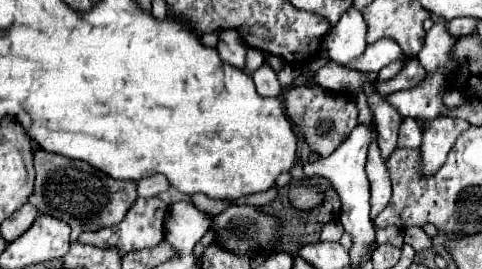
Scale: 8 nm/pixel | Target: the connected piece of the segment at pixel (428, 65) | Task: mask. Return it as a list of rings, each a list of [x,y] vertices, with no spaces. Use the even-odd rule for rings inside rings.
[[[435,22],[433,28],[427,32],[425,44],[417,54],[417,60],[427,72],[435,70],[437,66],[443,66],[445,78],[449,78],[449,74],[453,74],[455,70],[455,62],[449,60],[449,50],[453,48],[453,44],[455,38],[447,32],[447,26],[443,22]]]

